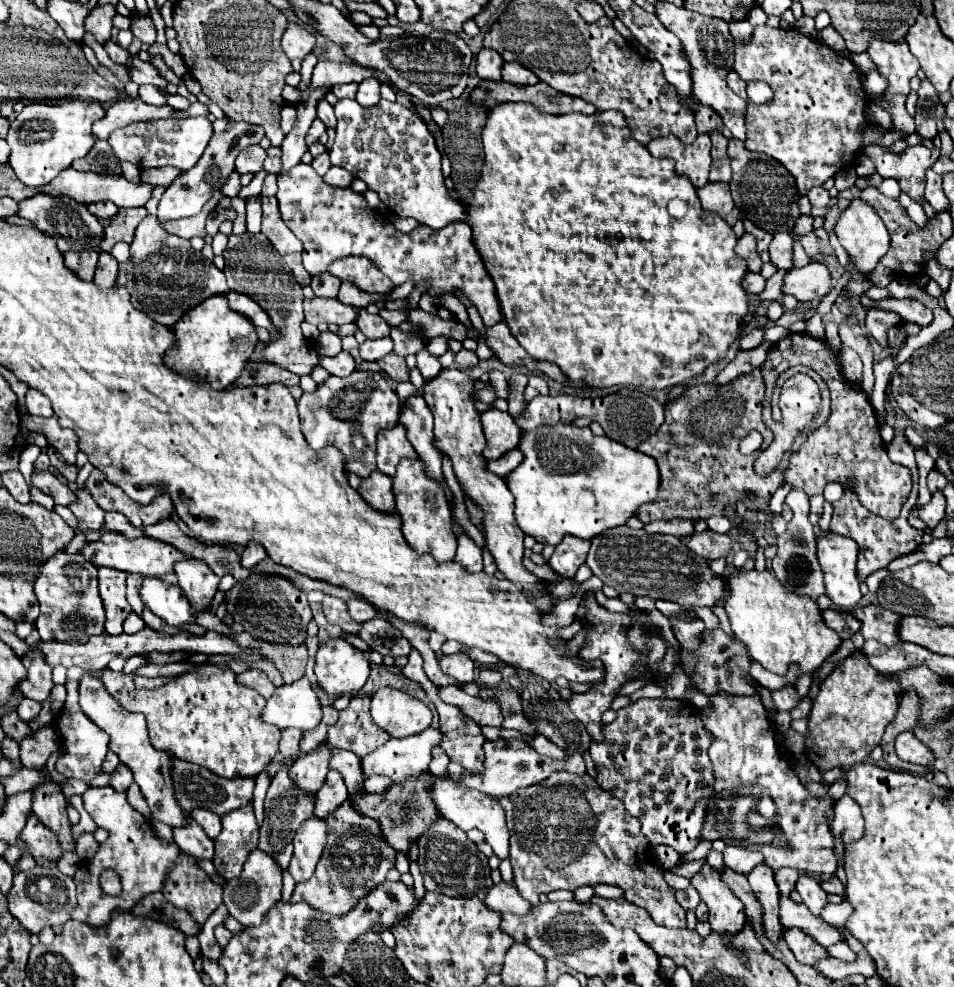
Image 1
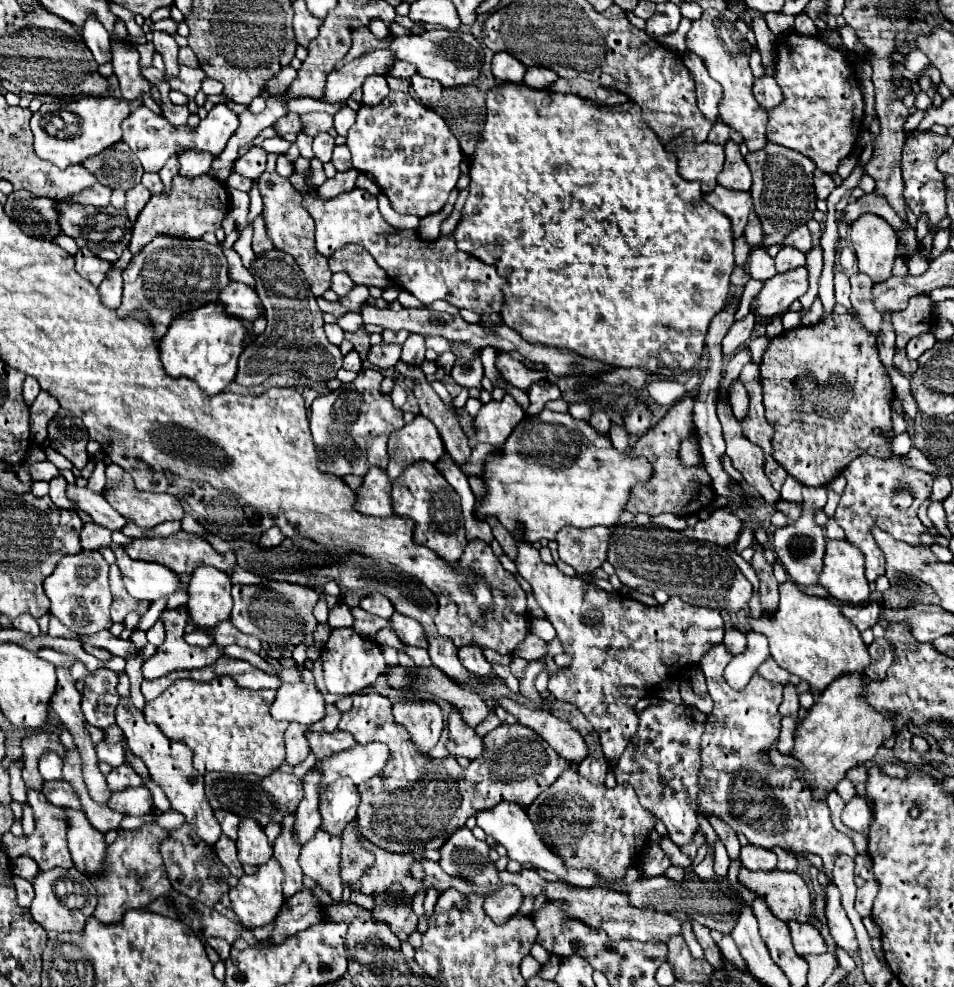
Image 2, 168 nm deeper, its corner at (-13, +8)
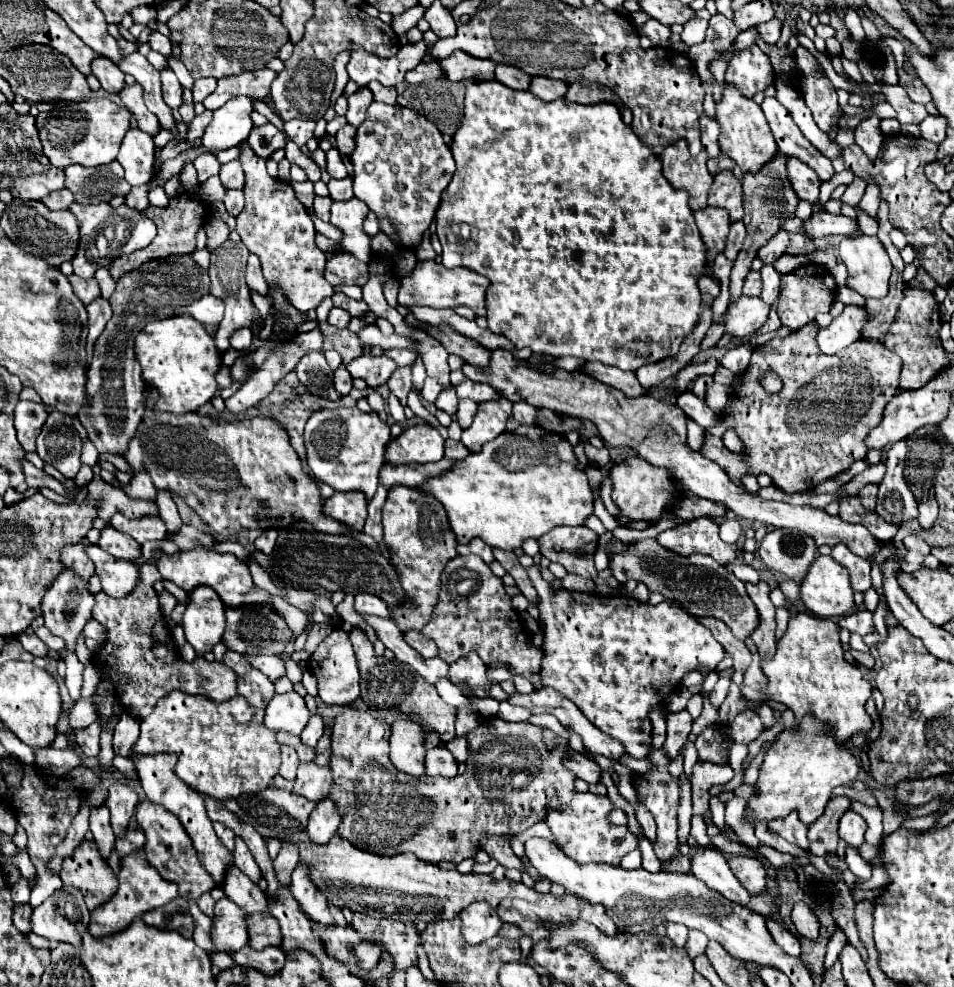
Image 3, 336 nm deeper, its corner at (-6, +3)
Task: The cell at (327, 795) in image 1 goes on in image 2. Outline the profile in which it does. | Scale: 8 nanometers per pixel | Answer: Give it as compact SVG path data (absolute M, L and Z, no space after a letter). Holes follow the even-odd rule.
M334 780L320 794L320 816L322 828L328 834L340 836L344 826L356 818L356 808L360 804L360 796L352 780Z

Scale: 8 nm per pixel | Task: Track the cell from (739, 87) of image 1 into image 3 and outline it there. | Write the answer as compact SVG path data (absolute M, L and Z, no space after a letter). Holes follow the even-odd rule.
M765 97L761 103L761 109L767 117L767 123L775 135L775 143L779 153L785 153L789 157L797 157L805 161L819 177L821 181L827 181L833 177L833 165L827 157L823 157L799 131L795 125L791 113L775 99L775 97Z

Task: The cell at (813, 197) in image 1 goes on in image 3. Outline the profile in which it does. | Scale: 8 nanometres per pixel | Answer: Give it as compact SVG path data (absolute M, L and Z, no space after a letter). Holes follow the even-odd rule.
M793 157L787 161L787 167L789 167L789 179L791 179L793 189L797 191L799 199L815 203L819 199L819 187L821 187L817 173L813 173L813 169L809 169L805 163L801 163Z

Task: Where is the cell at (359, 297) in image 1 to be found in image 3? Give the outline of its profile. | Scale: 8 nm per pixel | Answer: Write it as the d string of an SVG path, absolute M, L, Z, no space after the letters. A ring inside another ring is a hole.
M333 307L331 313L329 313L329 319L327 319L327 323L335 325L339 329L345 329L349 325L349 321L351 321L351 315L345 309L339 309L339 307Z

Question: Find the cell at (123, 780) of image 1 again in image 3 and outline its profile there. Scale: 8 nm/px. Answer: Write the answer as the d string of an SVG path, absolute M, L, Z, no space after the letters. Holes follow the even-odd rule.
M113 783L109 787L109 797L105 801L105 805L111 811L111 825L115 835L123 835L125 827L129 825L129 819L135 815L135 807L139 803L137 793L125 785L125 783Z

